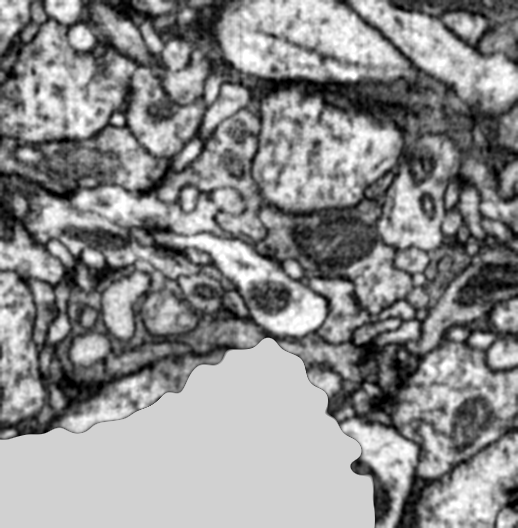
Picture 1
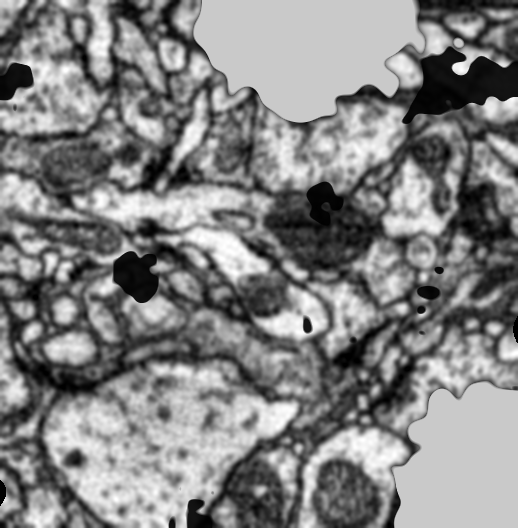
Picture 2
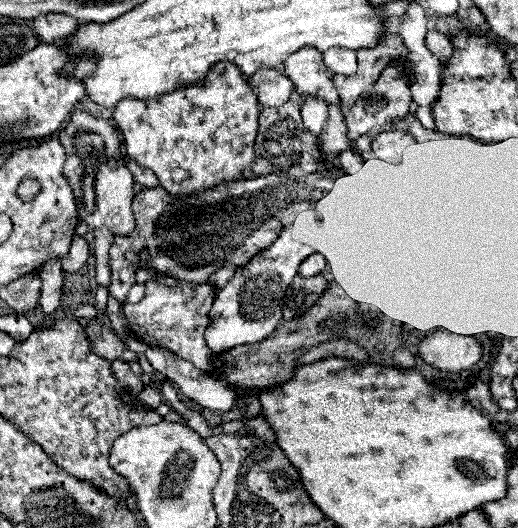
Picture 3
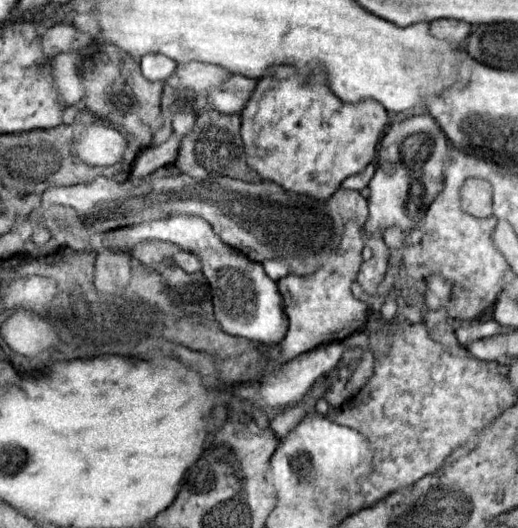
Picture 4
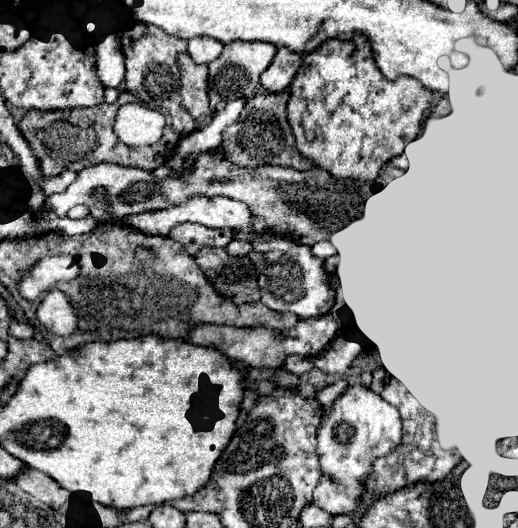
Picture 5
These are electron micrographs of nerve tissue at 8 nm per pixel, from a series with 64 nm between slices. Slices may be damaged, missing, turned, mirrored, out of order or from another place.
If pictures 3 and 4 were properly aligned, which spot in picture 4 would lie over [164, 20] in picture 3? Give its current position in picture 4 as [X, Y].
[341, 22]

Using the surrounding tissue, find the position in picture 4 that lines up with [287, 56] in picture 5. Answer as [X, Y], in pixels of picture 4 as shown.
[243, 80]

